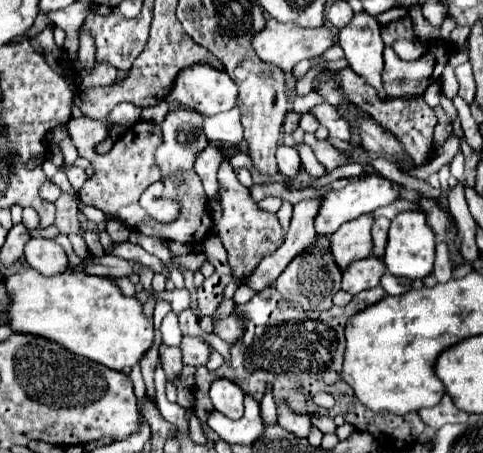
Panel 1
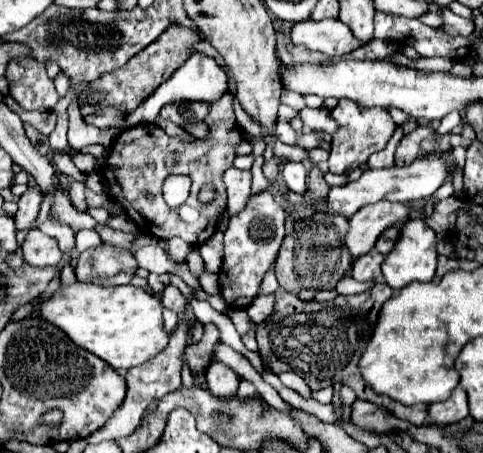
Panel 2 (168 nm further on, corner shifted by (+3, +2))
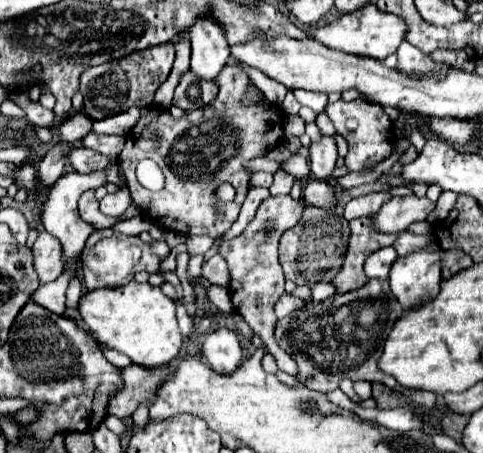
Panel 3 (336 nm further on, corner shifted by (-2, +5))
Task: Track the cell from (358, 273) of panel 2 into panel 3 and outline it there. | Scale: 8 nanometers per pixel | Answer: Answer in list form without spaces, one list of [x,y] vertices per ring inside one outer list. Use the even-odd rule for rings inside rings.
[[[383,247],[383,249],[377,249],[375,253],[371,253],[365,261],[365,275],[369,279],[377,277],[377,279],[387,279],[389,275],[389,267],[391,263],[397,259],[397,253],[393,247]]]

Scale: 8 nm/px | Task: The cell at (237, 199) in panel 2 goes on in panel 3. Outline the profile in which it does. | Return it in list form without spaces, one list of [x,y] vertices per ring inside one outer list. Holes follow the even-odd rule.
[[[257,171],[257,173],[251,173],[249,187],[271,187],[271,181],[273,181],[273,175],[271,173]]]

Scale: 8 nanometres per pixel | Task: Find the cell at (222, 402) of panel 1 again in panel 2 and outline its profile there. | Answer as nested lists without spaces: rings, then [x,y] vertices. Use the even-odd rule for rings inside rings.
[[[212,360],[206,368],[206,384],[208,384],[208,390],[214,394],[214,396],[220,396],[220,398],[228,398],[228,396],[236,396],[236,390],[238,390],[238,382],[240,382],[240,376],[228,368],[226,364],[218,362],[218,360]]]

